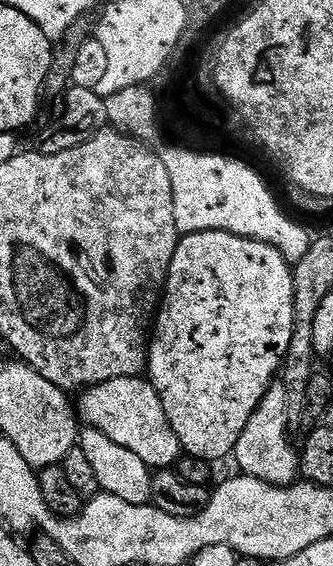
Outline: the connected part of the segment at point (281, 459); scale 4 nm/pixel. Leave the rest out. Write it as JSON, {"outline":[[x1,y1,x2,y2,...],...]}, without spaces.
{"outline":[[281,382,273,383,259,402,255,414,251,414,243,434,239,434,239,442,233,447,232,459,237,460,238,466,241,467,238,469,244,475,254,476,256,480,278,486,288,486,298,479,297,452,288,440,288,410,288,392,285,385]]}

